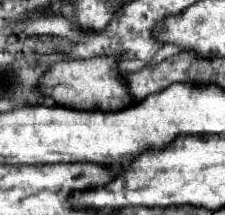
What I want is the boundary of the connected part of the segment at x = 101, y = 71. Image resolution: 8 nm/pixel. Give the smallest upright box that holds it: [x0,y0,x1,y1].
[37,57,131,111]

